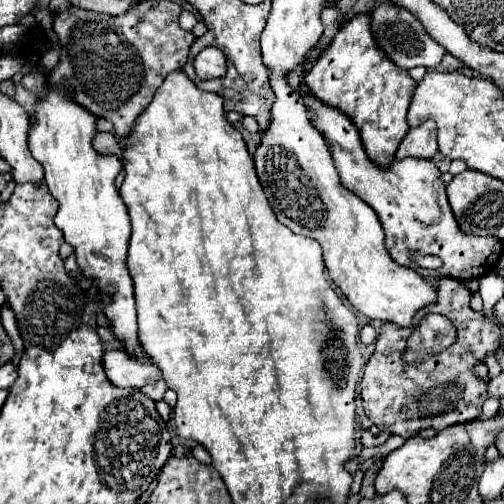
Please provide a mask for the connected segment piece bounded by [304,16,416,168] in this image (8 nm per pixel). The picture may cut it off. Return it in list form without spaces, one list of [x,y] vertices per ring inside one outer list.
[[[356,16],[350,22],[342,24],[332,44],[324,50],[314,68],[304,76],[304,82],[318,100],[350,116],[352,124],[360,132],[360,140],[368,158],[376,166],[388,168],[392,164],[398,144],[410,130],[406,124],[406,112],[416,82],[404,68],[396,66],[376,46],[368,16]]]

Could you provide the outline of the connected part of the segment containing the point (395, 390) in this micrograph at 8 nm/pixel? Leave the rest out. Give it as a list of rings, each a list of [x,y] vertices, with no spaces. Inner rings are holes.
[[[442,278],[438,282],[438,302],[424,306],[414,316],[412,326],[394,326],[392,322],[382,324],[374,354],[364,366],[364,376],[360,380],[360,398],[364,414],[380,428],[402,438],[416,436],[420,430],[432,426],[442,430],[444,426],[470,422],[482,410],[486,394],[486,382],[474,374],[474,366],[484,362],[486,356],[496,354],[500,348],[500,328],[496,322],[486,318],[482,312],[474,312],[470,306],[470,290],[454,278]],[[428,314],[452,314],[452,322],[458,330],[458,340],[454,346],[442,354],[430,356],[418,364],[404,364],[402,352],[406,350],[406,340],[414,326]]]

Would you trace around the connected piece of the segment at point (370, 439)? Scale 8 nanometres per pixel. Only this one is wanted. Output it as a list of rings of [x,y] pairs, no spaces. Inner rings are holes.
[[[364,432],[364,434],[362,434],[362,446],[380,446],[380,444],[384,444],[388,438],[390,438],[388,432],[380,432],[378,436],[372,436],[370,432]]]

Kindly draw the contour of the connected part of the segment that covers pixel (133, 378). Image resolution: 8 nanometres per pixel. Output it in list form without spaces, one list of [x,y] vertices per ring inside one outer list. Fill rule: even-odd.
[[[124,350],[106,352],[102,366],[108,380],[118,388],[142,388],[162,376],[154,362],[136,362]]]

